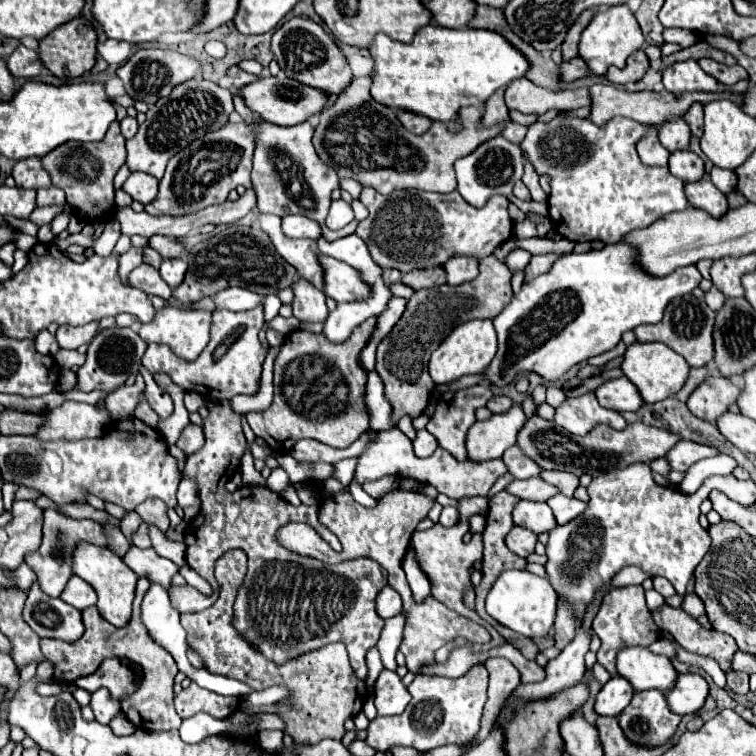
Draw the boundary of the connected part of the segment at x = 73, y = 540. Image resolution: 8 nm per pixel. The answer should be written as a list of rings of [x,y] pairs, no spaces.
[[[45,510],[43,512],[45,516],[45,522],[43,522],[43,542],[39,546],[37,552],[25,556],[25,562],[33,568],[33,572],[37,574],[37,580],[39,580],[39,586],[41,590],[51,596],[51,598],[57,598],[67,580],[71,578],[71,552],[73,548],[77,546],[77,542],[81,540],[87,540],[91,544],[99,544],[99,546],[107,546],[107,540],[105,540],[105,534],[103,534],[103,528],[101,524],[93,522],[93,520],[73,520],[69,516],[63,516],[61,512],[57,510]]]

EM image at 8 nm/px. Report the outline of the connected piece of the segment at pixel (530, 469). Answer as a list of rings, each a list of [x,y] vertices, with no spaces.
[[[517,446],[503,454],[503,462],[513,478],[533,478],[541,472],[541,468],[537,468],[537,464],[533,464],[533,460],[529,460]]]

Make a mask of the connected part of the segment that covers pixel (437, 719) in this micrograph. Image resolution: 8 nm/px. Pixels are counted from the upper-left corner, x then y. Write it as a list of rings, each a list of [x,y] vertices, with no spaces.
[[[483,664],[473,666],[461,678],[443,678],[417,674],[409,684],[413,700],[403,714],[375,718],[367,728],[365,742],[375,750],[389,750],[393,746],[411,746],[417,750],[431,750],[445,744],[465,744],[479,732],[479,720],[483,704],[487,700],[487,668]]]

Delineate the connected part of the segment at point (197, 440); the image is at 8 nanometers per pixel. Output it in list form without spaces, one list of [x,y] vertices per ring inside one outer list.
[[[195,424],[185,426],[177,440],[177,448],[181,448],[187,456],[201,450],[203,448],[203,428],[195,426]]]

